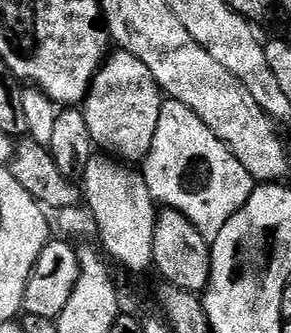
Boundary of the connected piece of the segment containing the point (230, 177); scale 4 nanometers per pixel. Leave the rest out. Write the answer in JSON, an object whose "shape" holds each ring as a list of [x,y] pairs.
{"shape":[[[171,100],[160,107],[158,132],[154,132],[154,144],[148,157],[143,159],[142,173],[157,203],[182,212],[209,244],[226,228],[230,216],[244,207],[254,189],[250,172],[242,168],[230,148],[226,148],[186,104]]]}

